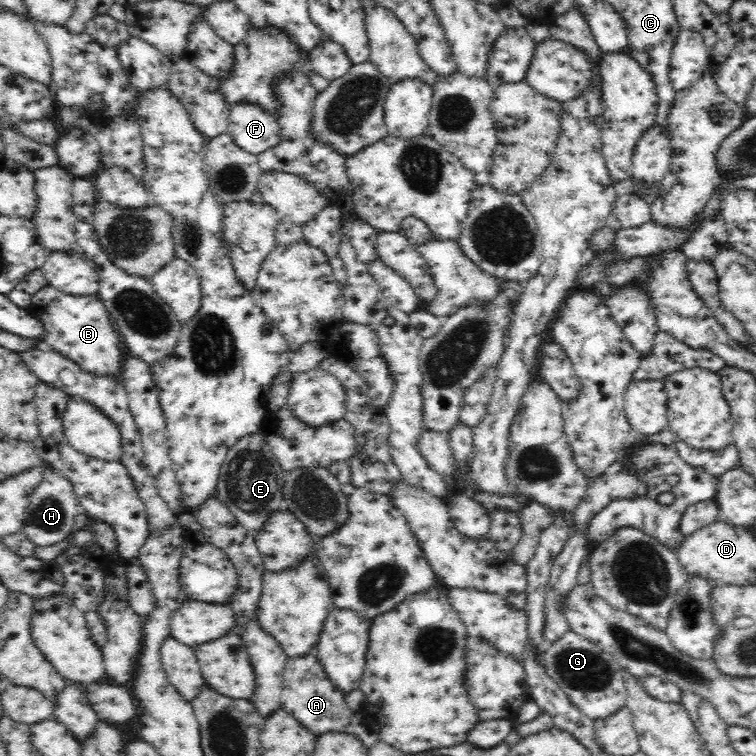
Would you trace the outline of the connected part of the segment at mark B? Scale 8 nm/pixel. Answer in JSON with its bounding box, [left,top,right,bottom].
[28,285,127,383]

